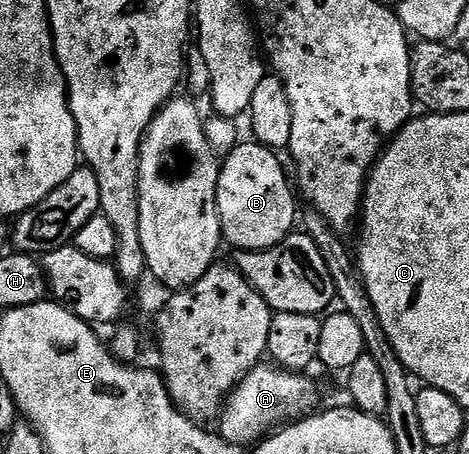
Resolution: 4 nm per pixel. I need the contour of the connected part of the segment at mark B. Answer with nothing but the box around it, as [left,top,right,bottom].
[217,142,296,252]

